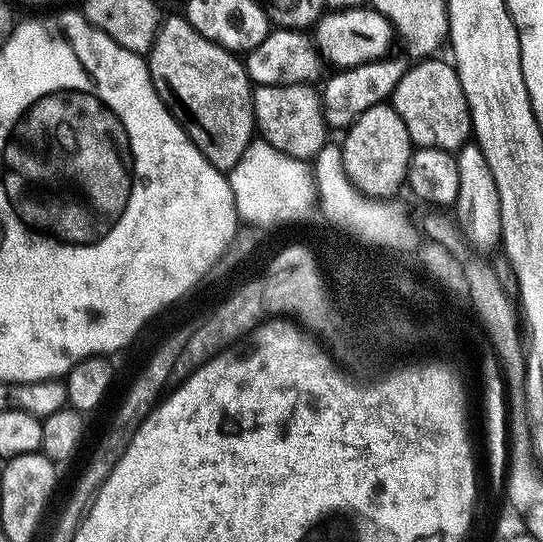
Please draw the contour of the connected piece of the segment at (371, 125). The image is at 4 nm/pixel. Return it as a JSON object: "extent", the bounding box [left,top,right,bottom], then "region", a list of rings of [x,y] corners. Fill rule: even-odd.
{"extent":[340,102,412,198],"region":[[[383,102],[364,110],[364,114],[360,114],[360,118],[356,118],[353,124],[345,129],[344,136],[346,136],[346,141],[342,140],[340,144],[344,170],[363,196],[367,198],[390,198],[394,196],[392,194],[398,187],[403,187],[406,184],[406,171],[412,151],[410,135],[408,134],[408,126],[404,126],[400,114],[396,114],[396,110],[389,103]]]}

